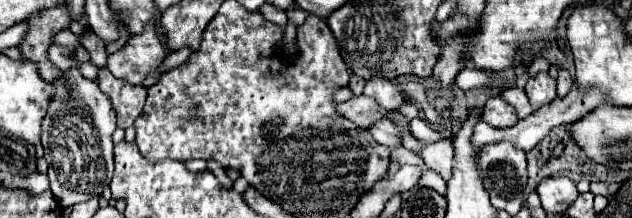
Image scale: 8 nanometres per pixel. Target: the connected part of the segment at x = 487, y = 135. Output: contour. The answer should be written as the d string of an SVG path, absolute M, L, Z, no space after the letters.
M574 84L572 90L570 90L564 98L556 96L550 104L542 106L540 110L536 110L536 112L530 114L528 118L520 120L516 126L510 126L510 128L506 128L506 130L494 130L492 126L486 126L486 122L478 122L472 140L474 140L476 148L480 148L480 146L484 146L484 144L494 144L494 142L504 142L504 140L508 140L508 142L512 142L514 146L518 146L518 148L522 148L522 150L528 152L528 150L532 150L554 126L572 124L574 118L584 116L584 114L588 114L590 110L594 110L596 106L600 106L604 98L606 98L606 92L604 92L604 90L586 90L586 92L580 92L578 86Z

